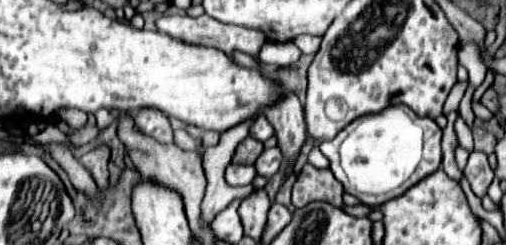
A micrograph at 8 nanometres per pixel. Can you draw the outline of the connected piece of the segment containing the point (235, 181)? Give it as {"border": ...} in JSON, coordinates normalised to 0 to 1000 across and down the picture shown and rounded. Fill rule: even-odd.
{"border":[[[453,673],[445,690],[445,739],[449,755],[492,755],[504,722],[504,690],[500,673],[484,682],[484,673]]]}

